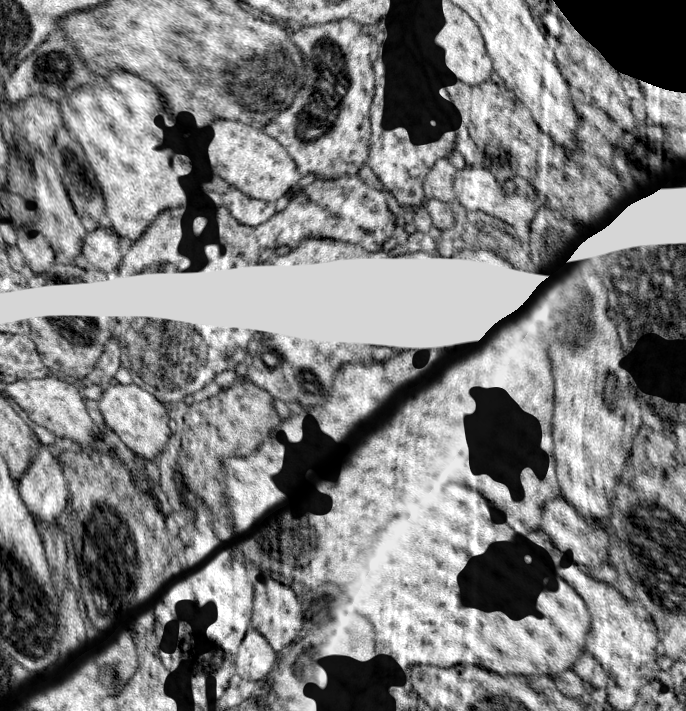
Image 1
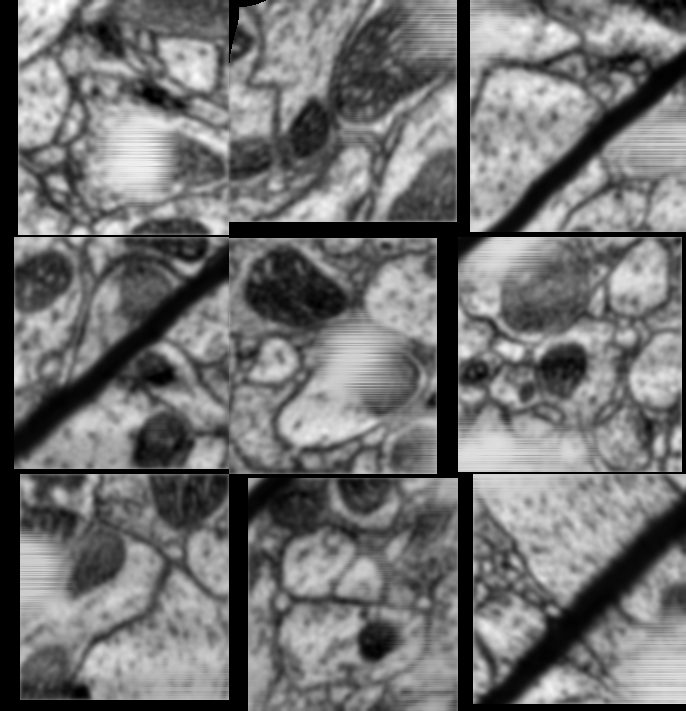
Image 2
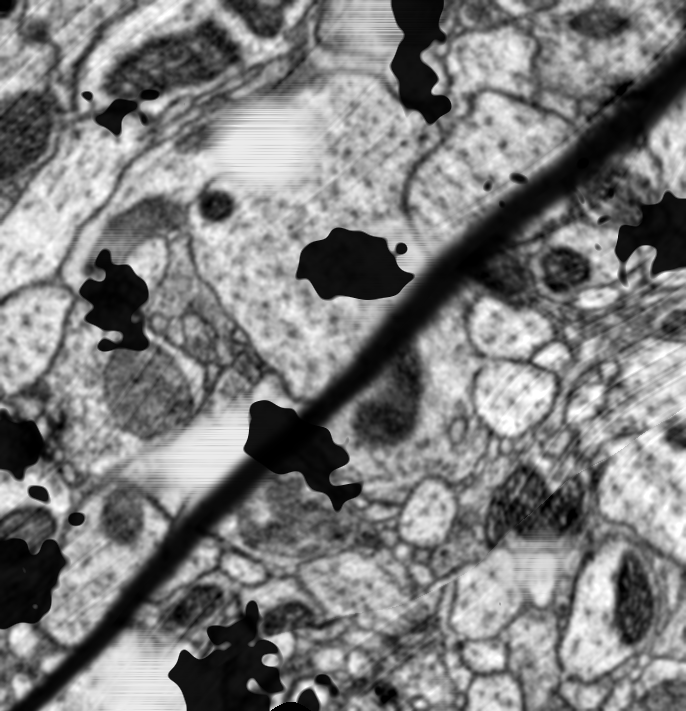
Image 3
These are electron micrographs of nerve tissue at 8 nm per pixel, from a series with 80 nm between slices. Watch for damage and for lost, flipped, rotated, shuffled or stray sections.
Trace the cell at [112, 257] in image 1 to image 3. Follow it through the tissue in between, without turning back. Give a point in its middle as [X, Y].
[248, 573]

